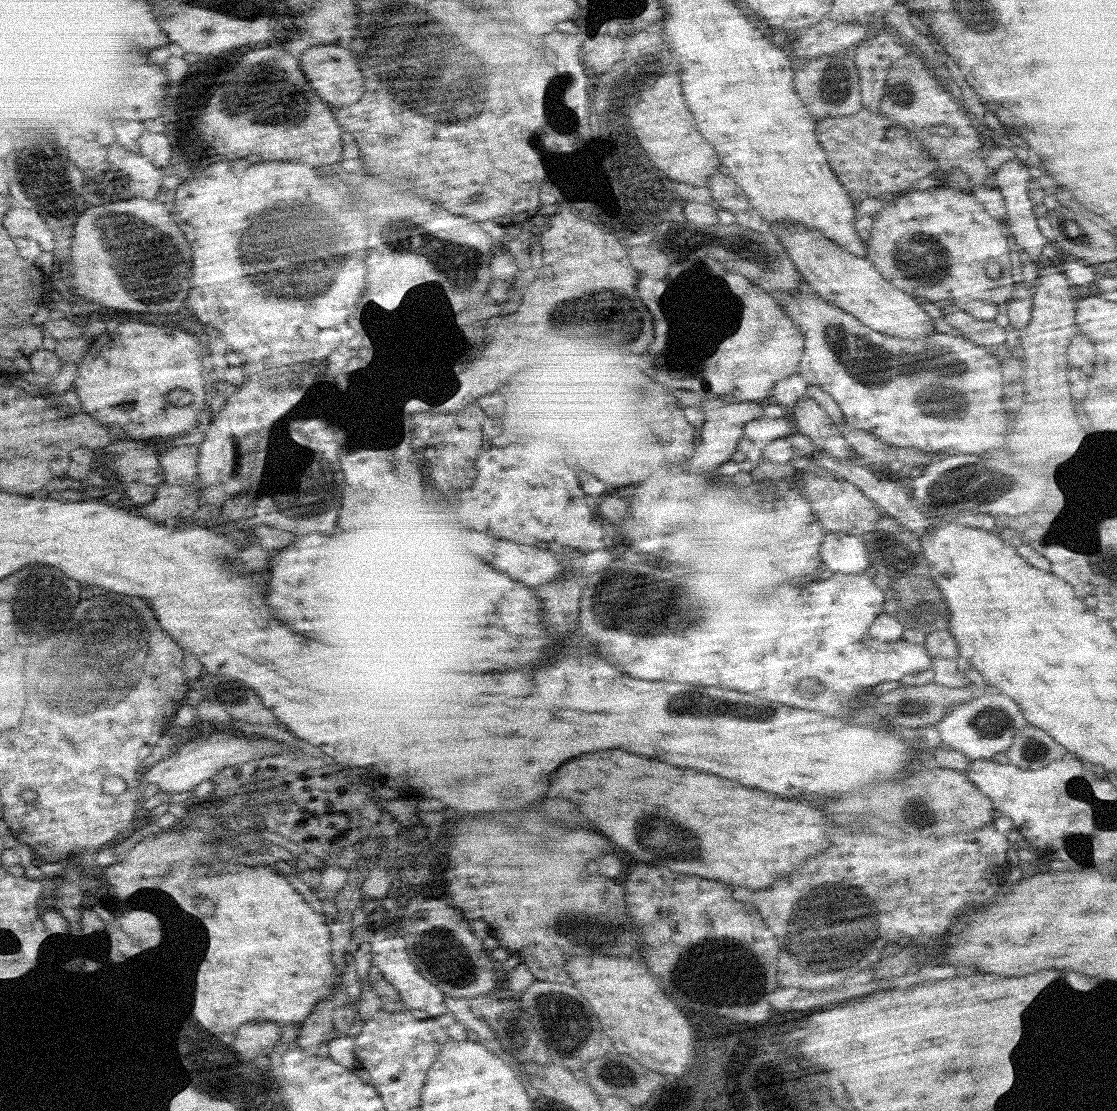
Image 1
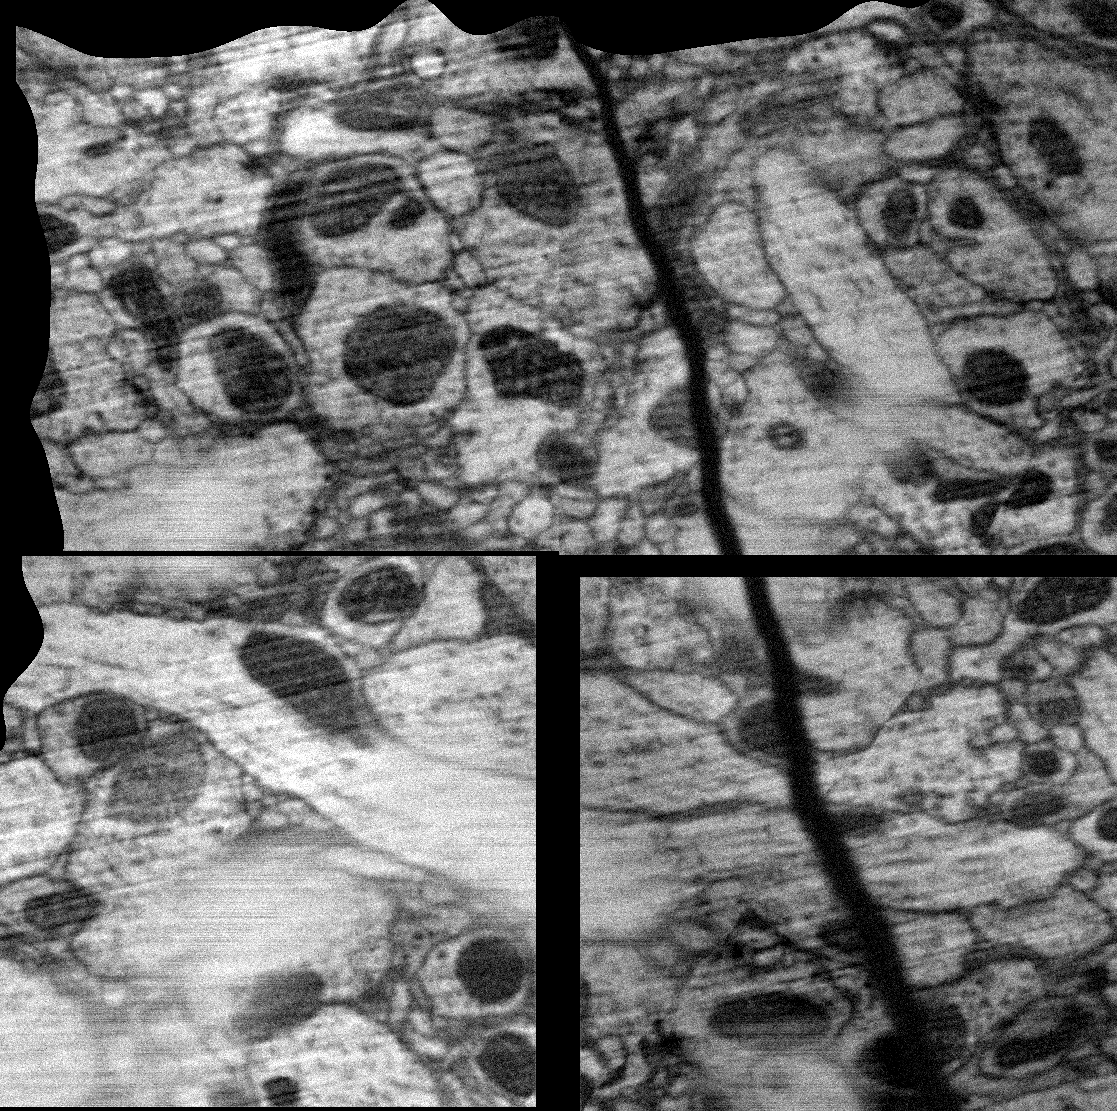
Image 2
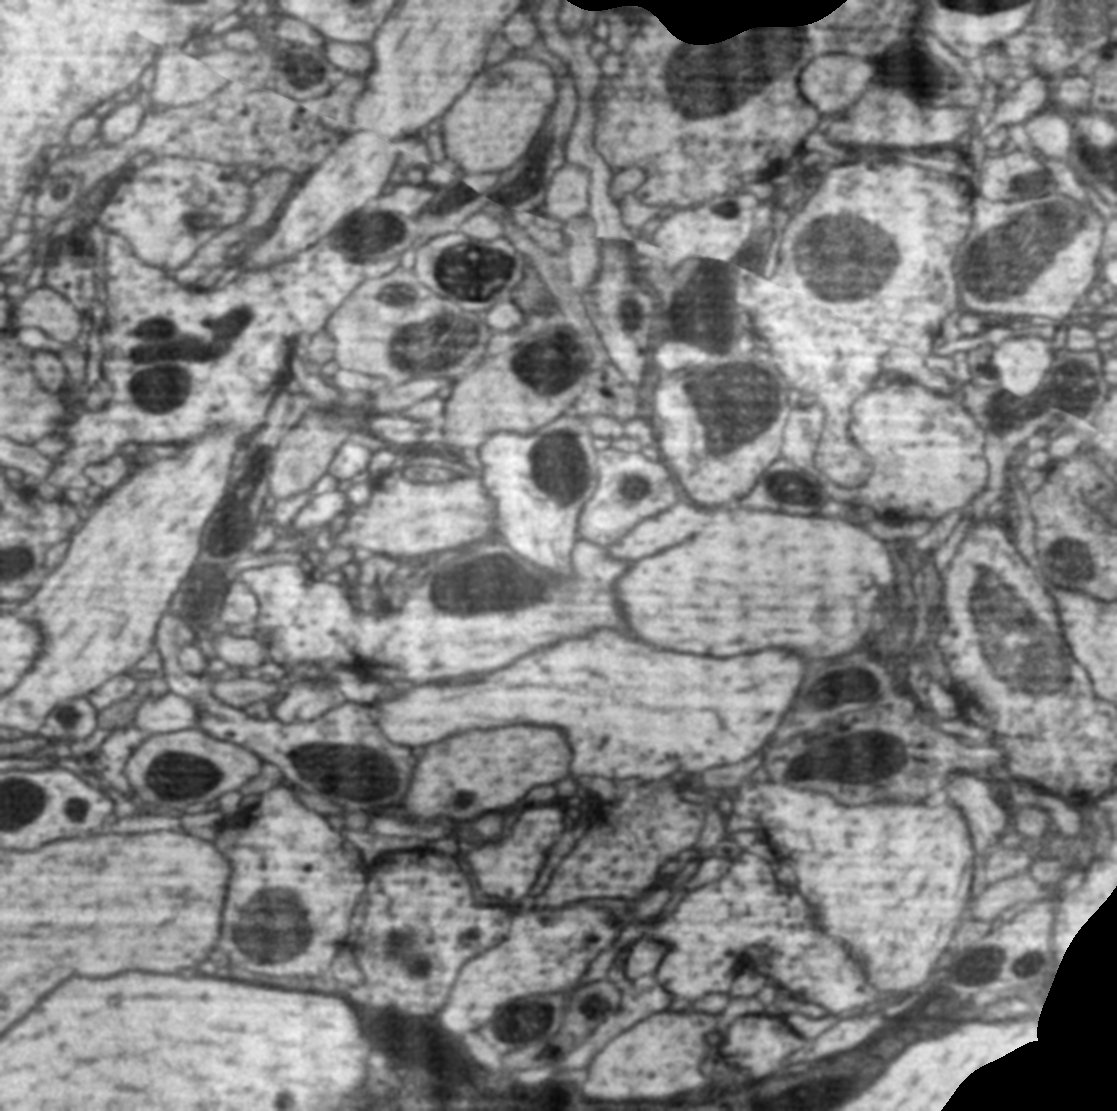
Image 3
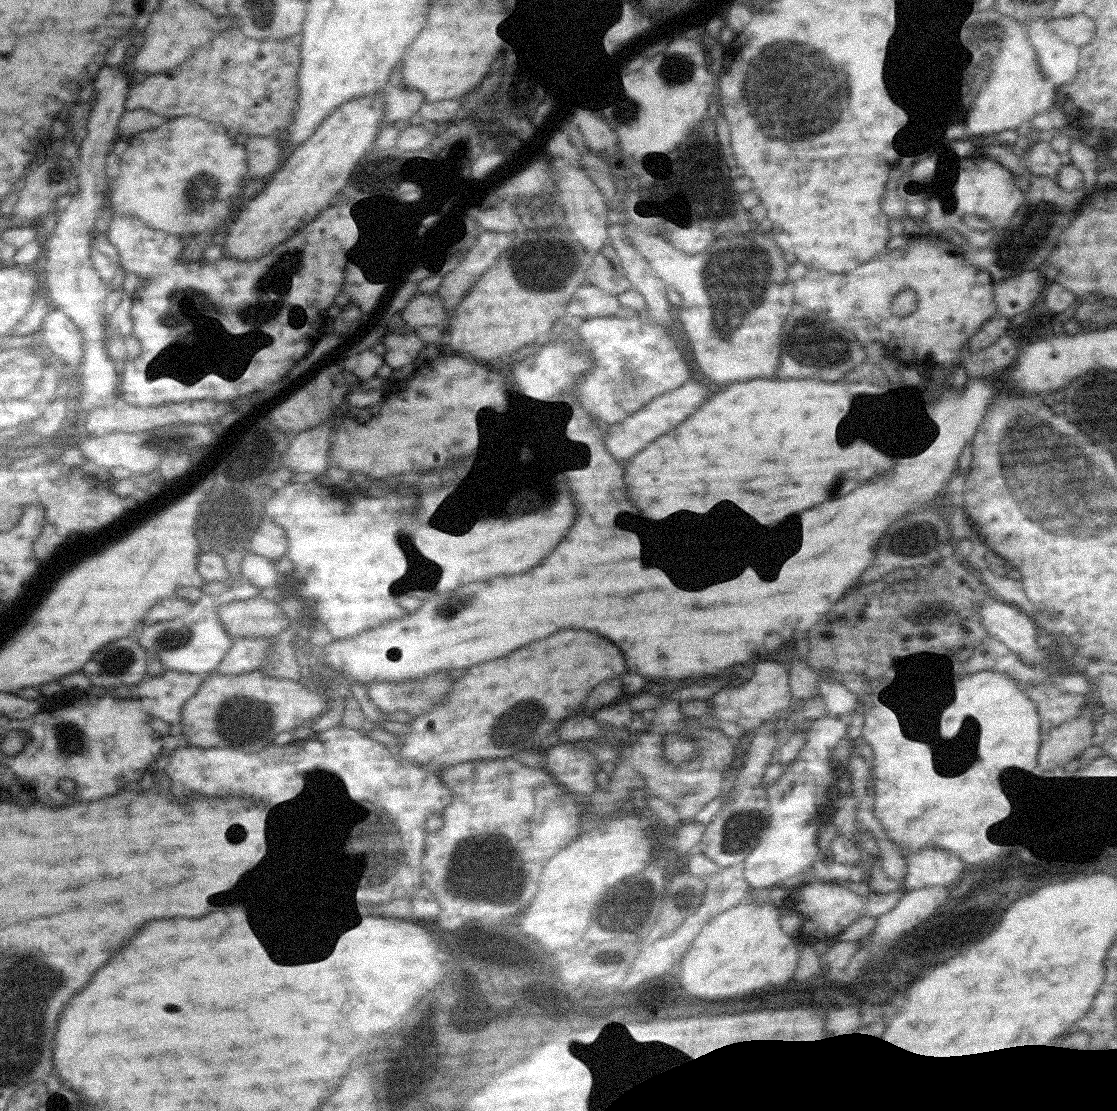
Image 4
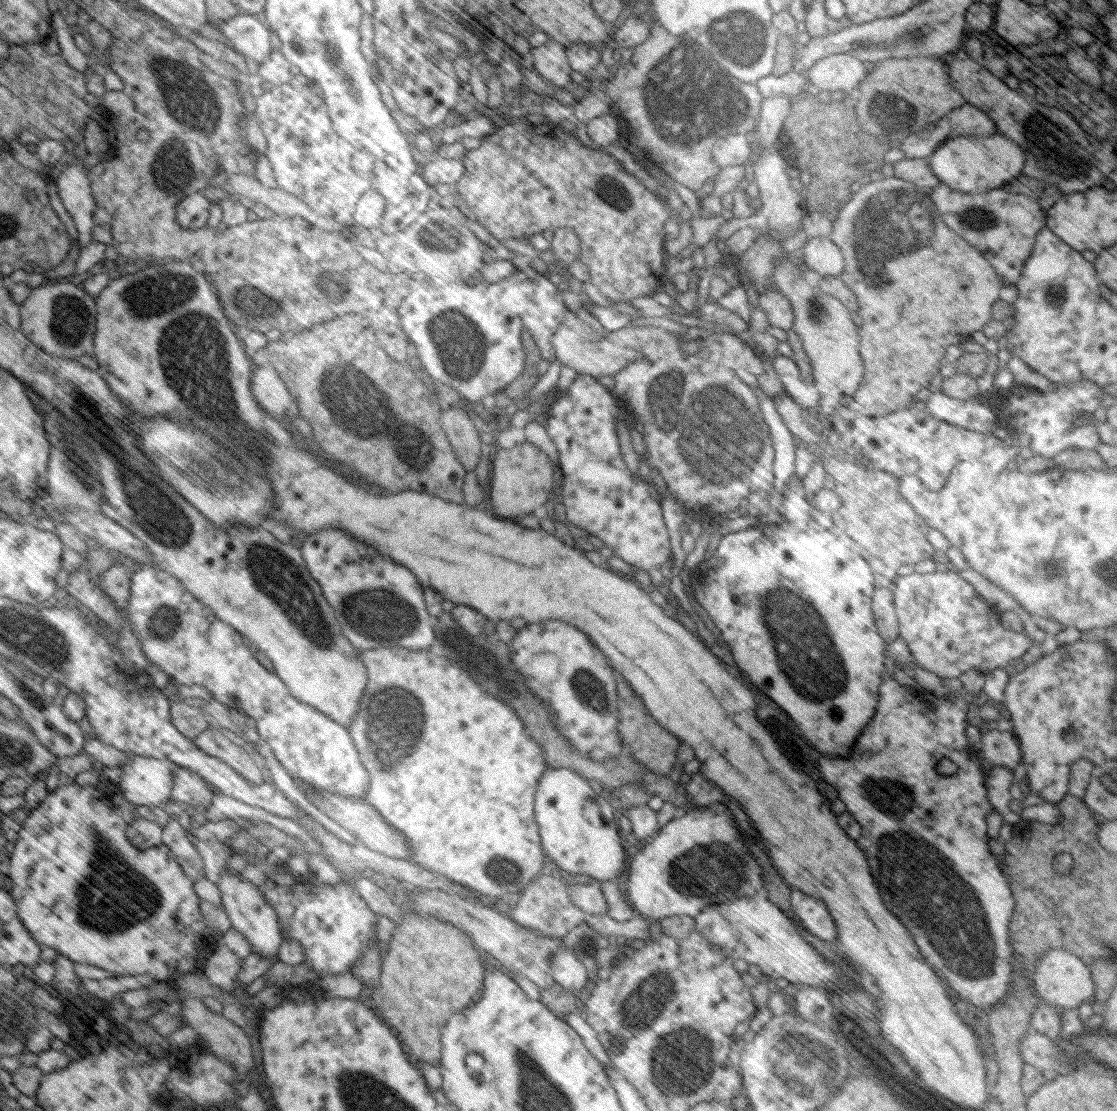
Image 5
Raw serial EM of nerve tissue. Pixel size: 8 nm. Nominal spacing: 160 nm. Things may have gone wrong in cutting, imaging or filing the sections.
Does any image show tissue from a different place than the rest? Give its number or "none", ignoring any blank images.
5

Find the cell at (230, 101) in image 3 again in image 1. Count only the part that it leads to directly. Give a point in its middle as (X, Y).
(871, 154)

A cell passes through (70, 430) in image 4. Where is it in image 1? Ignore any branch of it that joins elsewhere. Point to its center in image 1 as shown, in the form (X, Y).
(965, 483)

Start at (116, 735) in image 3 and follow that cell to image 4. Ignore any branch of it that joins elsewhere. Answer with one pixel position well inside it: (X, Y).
(105, 740)

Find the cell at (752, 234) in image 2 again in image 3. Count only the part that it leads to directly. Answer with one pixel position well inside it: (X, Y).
(494, 123)

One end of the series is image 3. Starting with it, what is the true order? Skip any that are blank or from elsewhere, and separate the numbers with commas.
3, 4, 1, 2

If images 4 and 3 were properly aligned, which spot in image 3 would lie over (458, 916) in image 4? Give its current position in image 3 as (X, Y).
(363, 1004)

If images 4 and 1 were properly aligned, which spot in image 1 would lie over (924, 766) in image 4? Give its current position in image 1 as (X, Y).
(258, 916)

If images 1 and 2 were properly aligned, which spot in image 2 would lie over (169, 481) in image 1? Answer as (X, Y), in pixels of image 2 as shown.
(229, 590)

